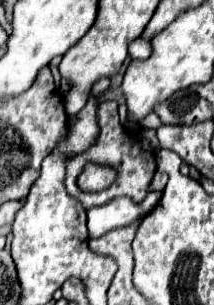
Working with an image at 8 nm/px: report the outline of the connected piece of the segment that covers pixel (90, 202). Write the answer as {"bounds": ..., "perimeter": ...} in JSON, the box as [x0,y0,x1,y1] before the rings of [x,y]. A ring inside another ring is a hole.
{"bounds":[66,100,156,209],"perimeter":[[[116,100],[100,102],[98,108],[96,108],[96,120],[98,120],[98,128],[100,128],[96,142],[90,148],[86,148],[84,152],[74,154],[74,156],[70,156],[70,160],[66,160],[66,190],[68,190],[68,194],[74,196],[78,202],[82,202],[85,209],[104,205],[107,201],[122,196],[129,197],[134,202],[142,200],[146,196],[148,184],[150,184],[150,180],[156,172],[156,156],[142,150],[136,134],[128,134],[124,130],[124,126],[120,124],[120,118],[118,118],[118,102]],[[86,162],[102,162],[102,164],[114,166],[118,170],[116,182],[108,190],[102,190],[102,192],[82,192],[82,190],[78,190],[76,178],[78,178],[78,174],[84,168]]]}

